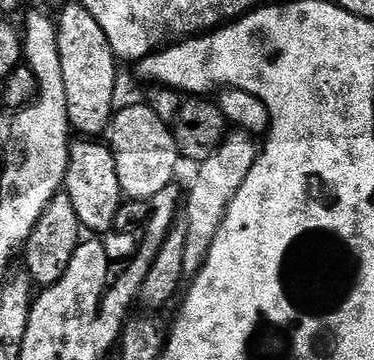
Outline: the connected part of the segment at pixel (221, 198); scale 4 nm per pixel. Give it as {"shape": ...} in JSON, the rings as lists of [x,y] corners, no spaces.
{"shape":[[[233,130],[209,158],[196,165],[197,177],[194,178],[189,192],[187,188],[187,201],[183,208],[183,223],[187,226],[187,254],[183,262],[186,277],[196,276],[205,264],[207,254],[215,242],[215,234],[219,234],[219,226],[223,226],[223,218],[235,194],[239,194],[239,186],[247,182],[247,174],[251,174],[258,151],[258,141],[250,133]]]}

